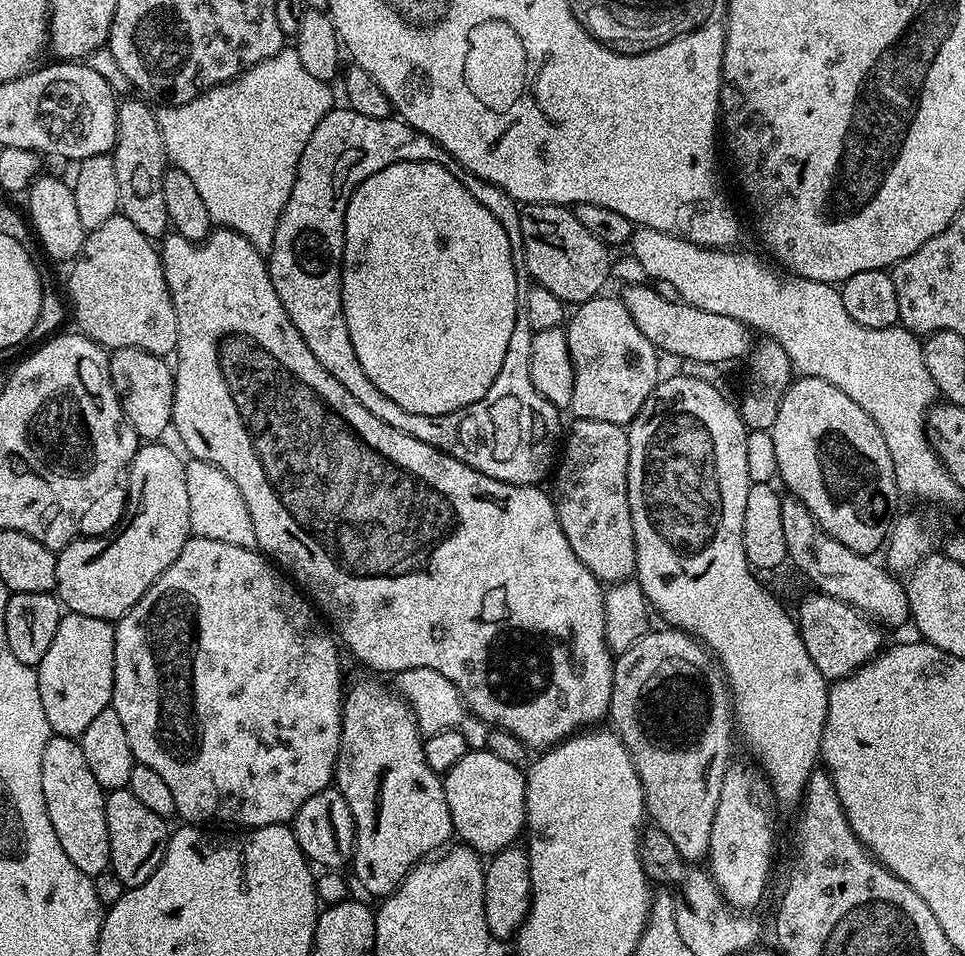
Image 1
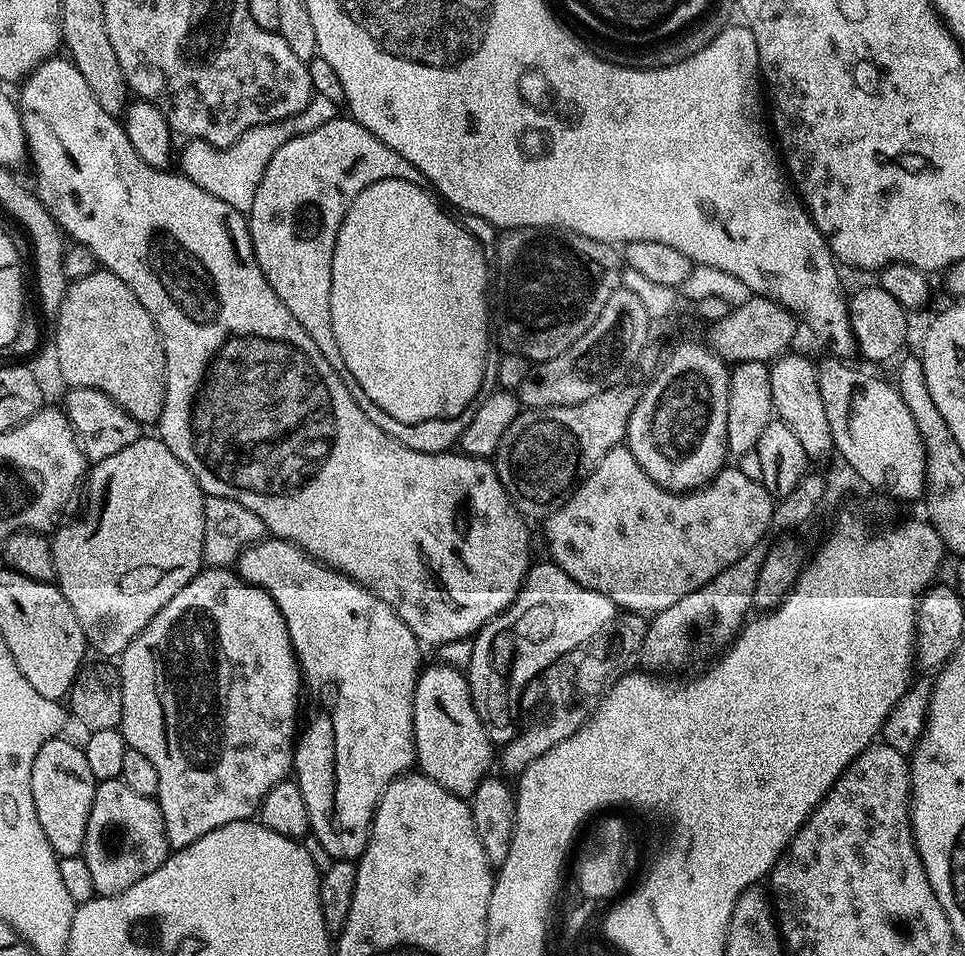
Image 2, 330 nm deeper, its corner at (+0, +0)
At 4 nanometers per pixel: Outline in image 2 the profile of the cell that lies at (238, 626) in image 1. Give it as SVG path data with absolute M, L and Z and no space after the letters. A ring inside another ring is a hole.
M224 566L205 567L194 579L162 610L158 610L155 618L137 634L126 647L118 660L120 685L122 686L122 718L119 731L124 734L124 743L142 753L156 768L158 786L155 799L158 801L164 819L164 829L169 849L175 850L190 846L202 834L210 830L218 830L223 824L235 820L247 820L257 815L260 802L265 793L275 784L279 784L293 771L292 754L294 751L294 732L292 736L292 707L296 704L296 695L301 695L302 681L300 665L296 663L296 655L290 642L290 634L286 630L286 622L278 610L278 606L270 598L268 592L253 588L245 580L240 579L235 571Z

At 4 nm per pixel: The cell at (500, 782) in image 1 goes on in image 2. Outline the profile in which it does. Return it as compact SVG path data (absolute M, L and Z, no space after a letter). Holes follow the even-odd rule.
M432 662L432 665L425 667L423 671L417 675L416 689L412 691L412 722L414 724L414 738L416 739L416 764L419 771L425 776L429 776L434 782L438 782L438 786L442 786L446 790L450 790L455 796L471 797L473 790L477 788L481 780L489 775L490 769L494 764L494 743L487 736L483 722L479 718L479 714L475 712L474 702L472 701L471 690L468 688L467 675L459 668L452 668L448 664Z

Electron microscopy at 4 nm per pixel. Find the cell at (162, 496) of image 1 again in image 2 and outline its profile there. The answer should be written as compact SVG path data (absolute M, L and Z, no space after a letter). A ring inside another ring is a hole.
M159 438L135 440L133 444L126 446L126 450L118 450L118 454L110 454L110 458L95 461L93 468L96 469L93 472L91 469L86 476L88 501L84 504L84 513L77 520L70 521L69 524L62 525L63 523L61 523L55 529L56 537L54 535L51 537L52 557L56 563L54 580L60 593L66 598L66 602L70 602L70 606L76 611L76 617L84 631L85 641L91 647L93 644L104 655L101 657L112 658L108 656L113 656L116 658L123 653L124 647L155 618L158 610L162 610L162 606L166 606L166 602L170 602L170 598L174 598L174 594L178 594L178 590L182 590L182 586L186 586L202 571L204 564L204 497L206 493L194 478L194 474L190 474L188 467Z

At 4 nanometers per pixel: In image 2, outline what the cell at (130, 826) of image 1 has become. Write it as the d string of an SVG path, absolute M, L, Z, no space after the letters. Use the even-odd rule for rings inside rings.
M119 778L99 781L96 785L90 818L86 822L82 855L90 870L90 878L94 882L96 896L122 894L122 890L134 886L134 882L138 882L142 878L146 878L146 874L158 870L158 866L162 866L170 855L159 803L151 796L143 796L130 790L130 786L126 786L126 782Z

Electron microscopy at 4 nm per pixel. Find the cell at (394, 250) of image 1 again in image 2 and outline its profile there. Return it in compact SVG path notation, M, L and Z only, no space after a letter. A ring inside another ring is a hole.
M383 179L382 182L372 183L364 188L362 194L351 203L350 210L343 219L331 260L331 328L334 330L338 350L342 350L342 362L346 362L346 370L354 374L358 386L366 390L366 398L370 398L379 408L386 410L390 418L398 418L398 422L407 424L441 420L467 413L473 401L481 395L480 387L484 384L484 367L488 364L489 259L480 243L463 228L458 220L452 220L440 208L442 206L437 199L434 196L432 198L423 188L425 187L420 184L404 179Z

